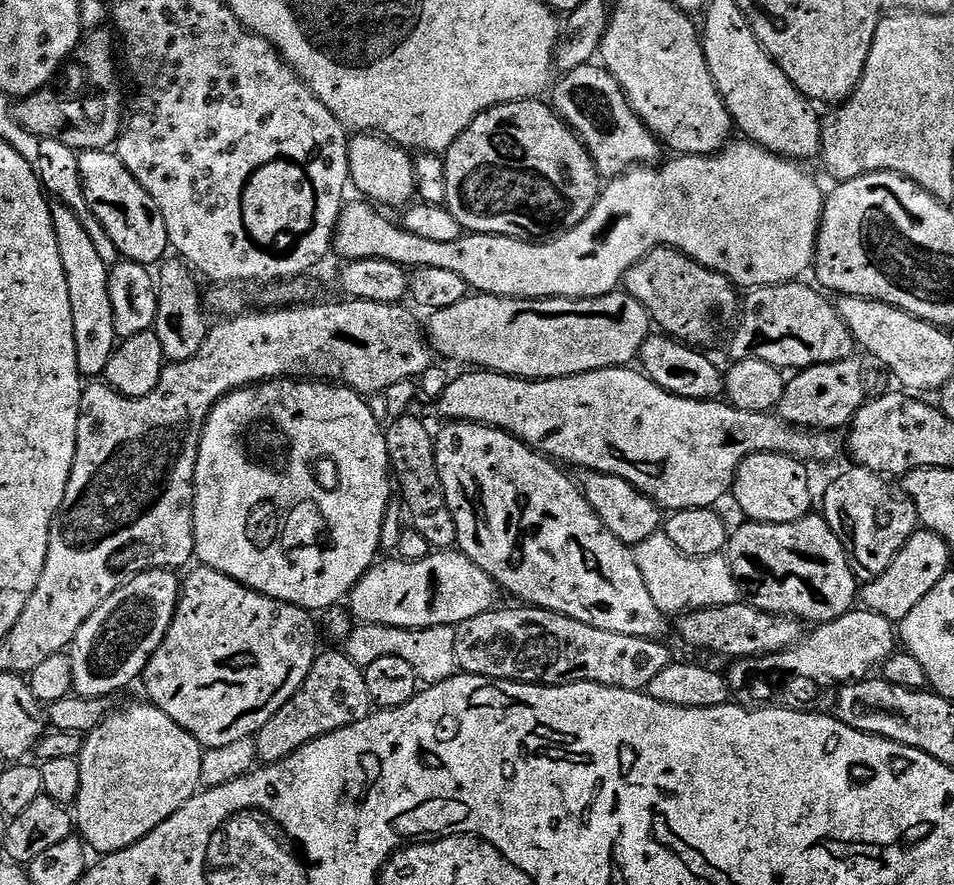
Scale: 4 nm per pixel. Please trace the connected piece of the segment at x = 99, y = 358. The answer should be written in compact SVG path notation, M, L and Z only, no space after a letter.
M52 204L54 218L54 234L58 238L58 254L62 254L62 270L66 270L66 290L70 290L70 310L74 314L74 346L78 354L78 370L81 377L103 377L106 366L113 352L118 347L118 337L114 330L114 306L110 306L110 290L108 289L108 273L110 266L102 262L94 241L82 222L78 222L78 214L65 204Z

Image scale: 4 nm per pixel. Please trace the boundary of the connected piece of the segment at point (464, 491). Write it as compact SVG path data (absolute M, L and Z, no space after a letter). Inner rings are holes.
M463 422L445 425L434 436L438 474L442 478L446 506L454 514L456 543L470 562L482 566L492 581L503 591L505 588L510 595L517 596L521 605L549 608L551 612L614 634L665 639L664 635L670 632L669 617L654 606L654 598L650 598L650 590L642 582L642 570L636 565L635 551L606 530L602 518L586 502L579 483L571 480L563 467L500 428Z

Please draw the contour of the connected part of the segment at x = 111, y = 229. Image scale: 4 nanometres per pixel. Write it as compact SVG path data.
M115 151L80 152L79 158L78 170L82 170L86 202L94 218L102 222L102 230L110 234L110 242L114 242L121 257L139 264L159 265L169 255L170 245L166 222L162 222L162 214L154 198L142 190L134 174L130 174L130 170L126 170L123 162L116 157Z

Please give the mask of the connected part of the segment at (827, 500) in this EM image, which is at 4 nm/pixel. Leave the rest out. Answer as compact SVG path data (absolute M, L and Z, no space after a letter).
M852 466L849 472L844 472L824 492L824 521L838 534L842 546L848 555L852 573L857 581L867 582L878 578L894 562L894 558L906 546L908 539L918 530L920 515L916 513L914 502L903 491L891 488L881 473L872 472L863 466Z

